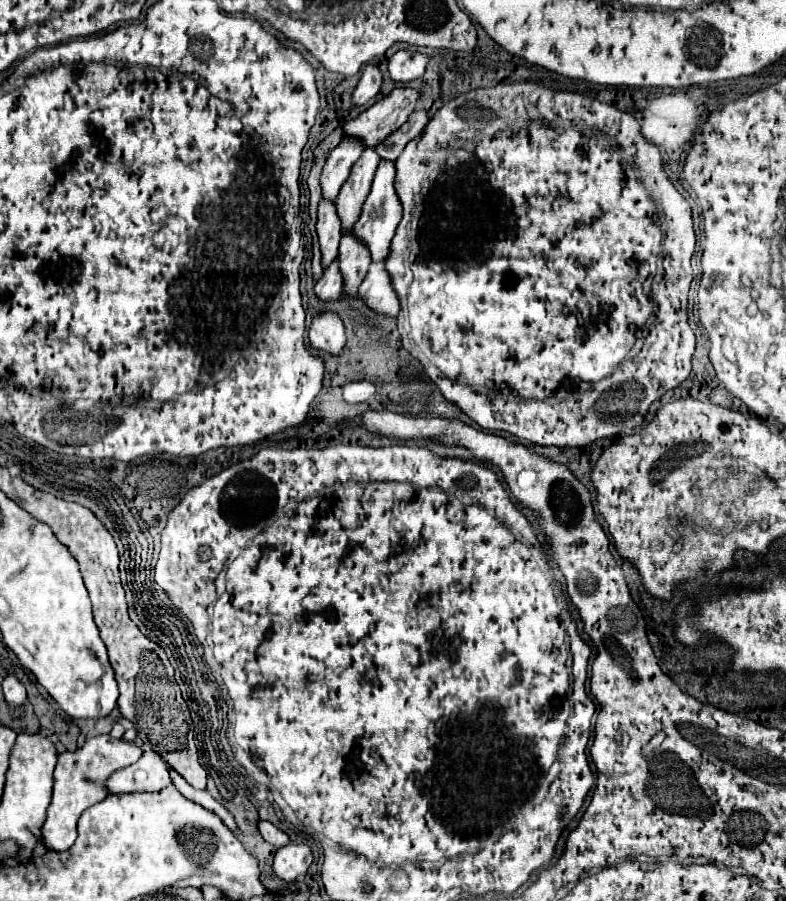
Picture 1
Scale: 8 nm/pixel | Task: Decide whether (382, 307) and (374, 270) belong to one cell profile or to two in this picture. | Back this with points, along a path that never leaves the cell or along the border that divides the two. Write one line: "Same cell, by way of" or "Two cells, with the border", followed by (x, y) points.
Same cell, by way of (386, 301)

